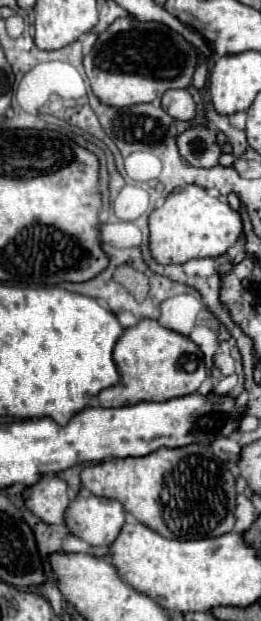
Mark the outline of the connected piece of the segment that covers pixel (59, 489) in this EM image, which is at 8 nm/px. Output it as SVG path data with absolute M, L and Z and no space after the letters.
M42 474L34 486L28 486L22 496L26 508L46 524L64 524L64 512L70 504L68 486L54 474Z

